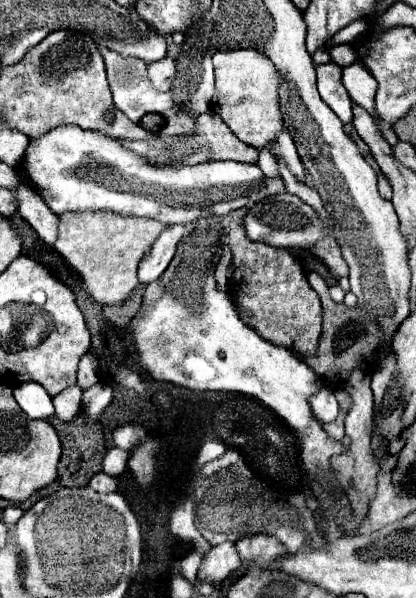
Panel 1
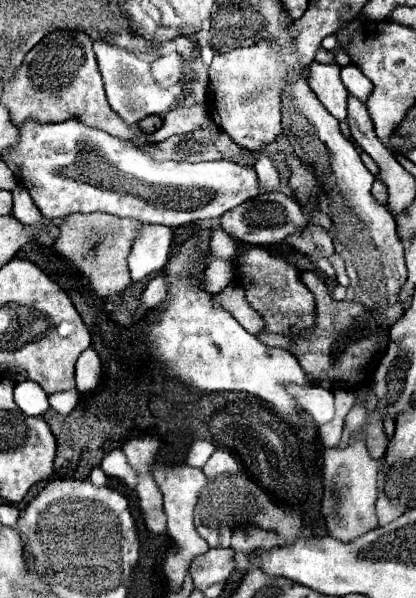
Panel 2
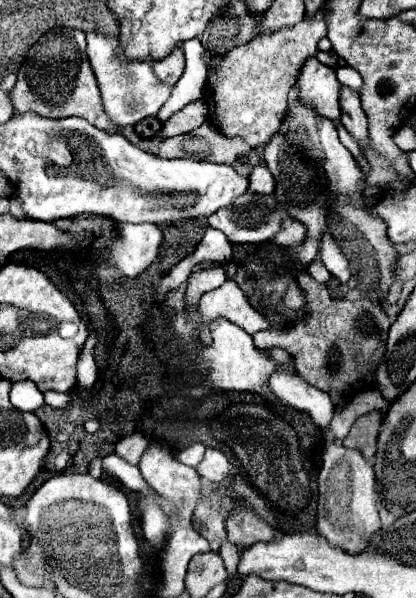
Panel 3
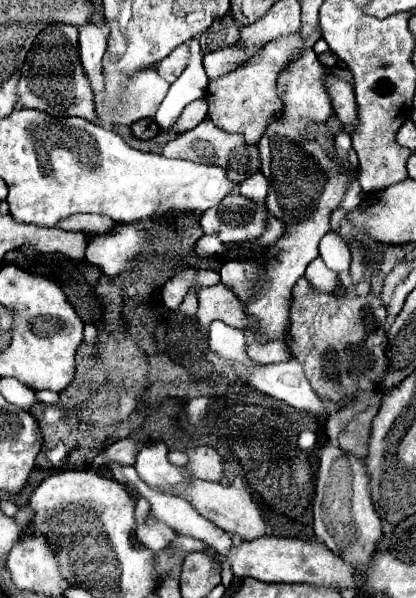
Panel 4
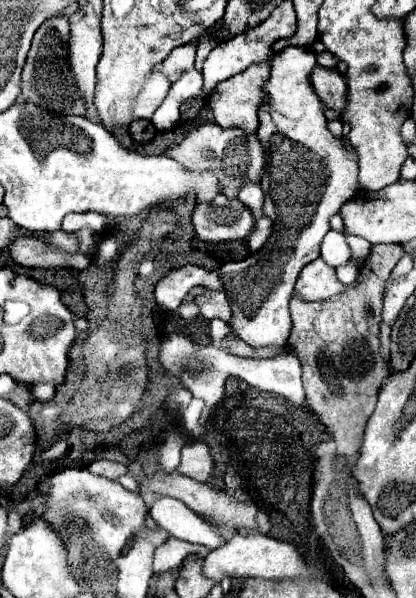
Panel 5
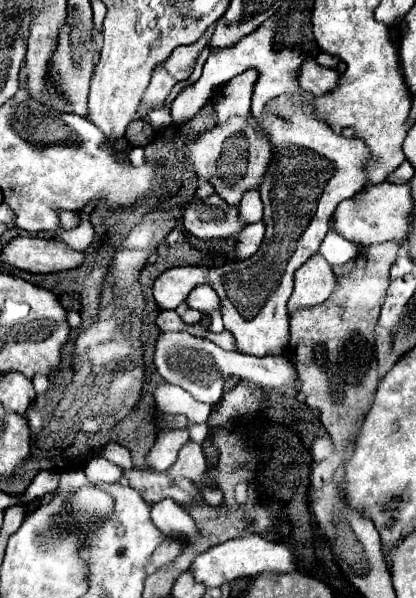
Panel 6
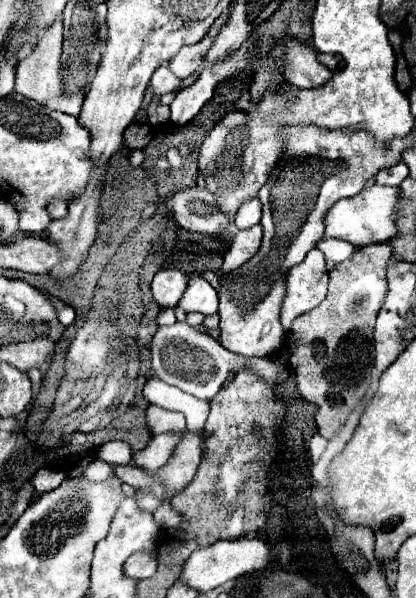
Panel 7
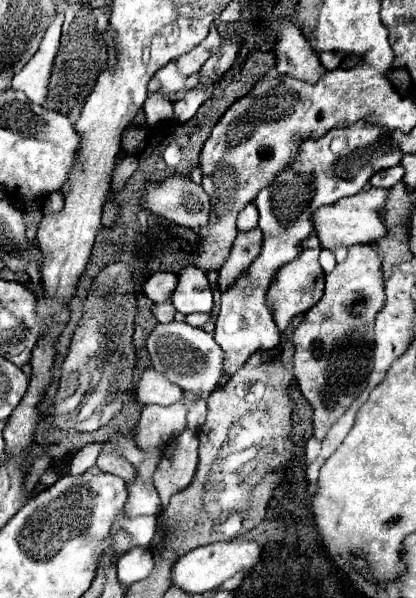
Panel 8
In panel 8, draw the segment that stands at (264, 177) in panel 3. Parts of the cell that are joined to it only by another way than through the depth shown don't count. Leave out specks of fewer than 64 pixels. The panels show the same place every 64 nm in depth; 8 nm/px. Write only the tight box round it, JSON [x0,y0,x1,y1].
[238,202,258,230]

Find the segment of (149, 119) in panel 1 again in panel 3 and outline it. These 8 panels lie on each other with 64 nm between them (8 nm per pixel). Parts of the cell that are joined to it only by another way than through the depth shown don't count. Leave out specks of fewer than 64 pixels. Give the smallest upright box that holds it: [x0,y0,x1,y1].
[134,116,162,138]

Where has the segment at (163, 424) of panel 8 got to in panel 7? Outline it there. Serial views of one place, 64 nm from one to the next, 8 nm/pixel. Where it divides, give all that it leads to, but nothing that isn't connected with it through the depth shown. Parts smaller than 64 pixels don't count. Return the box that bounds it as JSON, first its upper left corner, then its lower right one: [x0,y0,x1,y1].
[146,404,186,436]

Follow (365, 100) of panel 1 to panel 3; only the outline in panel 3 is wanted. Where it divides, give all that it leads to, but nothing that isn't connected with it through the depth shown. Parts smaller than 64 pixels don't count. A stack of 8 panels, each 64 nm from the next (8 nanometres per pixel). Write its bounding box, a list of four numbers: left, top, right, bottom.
[336,66,364,92]

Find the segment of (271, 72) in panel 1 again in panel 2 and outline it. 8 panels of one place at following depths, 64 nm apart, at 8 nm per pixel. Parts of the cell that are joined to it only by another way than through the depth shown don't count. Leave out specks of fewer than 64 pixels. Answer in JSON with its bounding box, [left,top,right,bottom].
[210,40,284,152]

